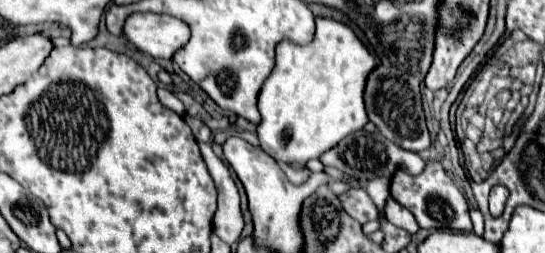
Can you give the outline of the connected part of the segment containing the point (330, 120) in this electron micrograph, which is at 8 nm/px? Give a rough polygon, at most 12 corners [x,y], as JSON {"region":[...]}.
{"region":[[318,17],[282,41],[258,95],[260,147],[306,165],[368,123],[374,57]]}

